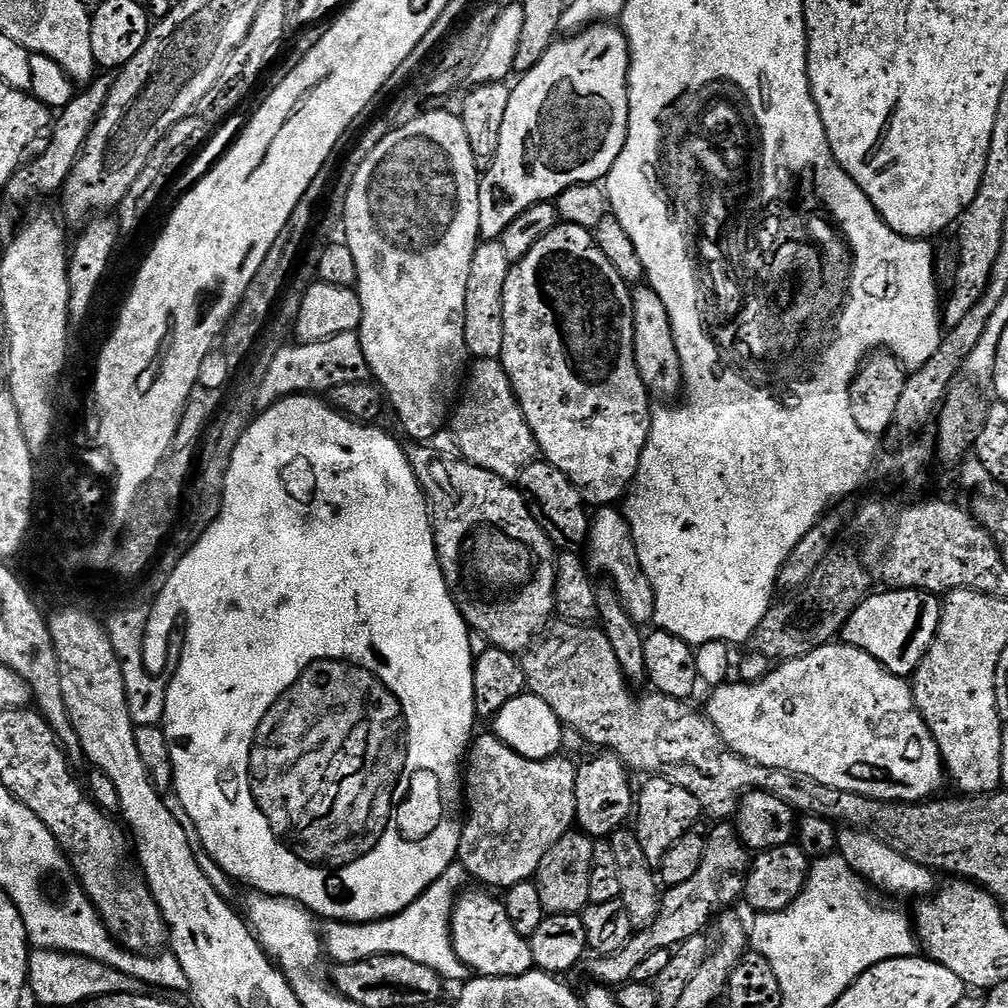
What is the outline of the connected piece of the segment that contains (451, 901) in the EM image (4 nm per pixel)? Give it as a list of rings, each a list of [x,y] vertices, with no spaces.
[[[459,862],[449,866],[418,899],[397,916],[387,920],[367,920],[364,924],[354,924],[342,920],[330,920],[322,928],[322,948],[332,959],[333,965],[346,962],[362,962],[371,956],[394,954],[402,958],[414,958],[422,962],[445,981],[469,979],[468,967],[458,958],[452,946],[452,909],[465,887],[466,873]]]

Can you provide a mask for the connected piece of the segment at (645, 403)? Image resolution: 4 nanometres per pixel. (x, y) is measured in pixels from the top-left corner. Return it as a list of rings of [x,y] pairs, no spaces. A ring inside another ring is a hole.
[[[561,222],[554,230],[550,230],[550,234],[546,234],[546,238],[536,242],[523,258],[513,263],[502,294],[502,310],[504,311],[504,337],[502,338],[500,365],[503,366],[510,378],[522,414],[536,439],[539,455],[547,463],[553,464],[570,480],[582,494],[585,504],[596,510],[619,505],[631,487],[632,479],[636,476],[636,470],[640,465],[642,450],[646,446],[650,434],[654,407],[649,390],[642,382],[642,378],[638,374],[638,366],[634,362],[632,288],[625,280],[618,278],[618,270],[614,270],[614,266],[610,266],[610,258],[606,258],[606,254],[602,254],[602,250],[596,245],[595,235],[589,229],[577,224]]]

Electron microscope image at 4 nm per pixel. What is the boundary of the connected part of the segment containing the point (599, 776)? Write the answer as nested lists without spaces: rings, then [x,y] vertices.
[[[596,754],[593,760],[582,763],[576,770],[576,785],[574,786],[574,802],[576,816],[574,824],[585,836],[593,838],[608,838],[618,828],[629,823],[634,812],[634,788],[624,781],[626,765],[615,754]]]

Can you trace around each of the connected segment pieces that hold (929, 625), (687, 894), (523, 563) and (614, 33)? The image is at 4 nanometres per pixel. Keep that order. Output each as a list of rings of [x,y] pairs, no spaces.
[[[918,588],[873,591],[850,614],[844,624],[843,643],[854,646],[874,658],[890,674],[901,678],[916,675],[940,629],[939,595]]]
[[[716,826],[706,836],[706,854],[702,858],[702,866],[682,886],[667,889],[660,898],[660,913],[656,921],[647,928],[633,934],[624,946],[609,956],[595,957],[592,964],[592,976],[597,985],[619,986],[629,983],[642,962],[650,954],[663,948],[672,950],[676,945],[690,938],[701,935],[708,923],[713,923],[717,914],[733,907],[735,900],[739,901],[744,894],[744,880],[748,877],[750,863],[749,849],[744,847],[735,831],[728,826]]]
[[[431,446],[412,447],[416,448],[409,447],[406,452],[408,462],[420,483],[420,489],[424,492],[424,498],[428,502],[428,511],[432,518],[432,533],[436,543],[436,557],[440,563],[442,574],[446,578],[446,586],[450,590],[452,600],[456,603],[457,608],[460,609],[460,617],[468,623],[469,629],[473,633],[484,636],[491,647],[501,648],[503,652],[511,652],[513,654],[527,653],[533,647],[537,637],[549,627],[548,619],[553,619],[556,610],[557,549],[553,548],[552,543],[546,538],[542,526],[538,526],[538,522],[534,522],[534,518],[526,506],[524,495],[521,494],[519,487],[513,486],[507,480],[503,480],[501,476],[494,475],[490,470],[482,470],[478,466],[468,463],[463,458],[459,460],[442,458]]]
[[[601,22],[583,28],[577,34],[557,39],[556,43],[542,54],[542,62],[534,66],[528,72],[519,77],[520,81],[514,84],[510,94],[510,106],[506,106],[506,118],[502,121],[502,135],[498,138],[498,154],[492,165],[486,169],[480,178],[478,190],[478,222],[480,234],[484,240],[499,240],[504,231],[518,214],[530,210],[535,204],[547,204],[555,201],[570,186],[579,184],[594,184],[603,181],[608,171],[618,162],[618,154],[622,154],[622,146],[626,146],[626,134],[628,133],[628,67],[632,56],[628,52],[628,39],[624,37],[623,27],[612,22]]]

